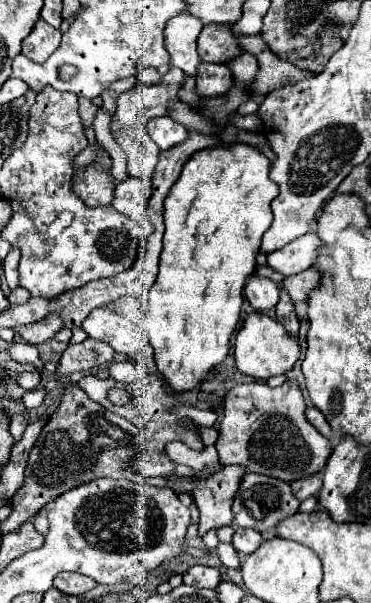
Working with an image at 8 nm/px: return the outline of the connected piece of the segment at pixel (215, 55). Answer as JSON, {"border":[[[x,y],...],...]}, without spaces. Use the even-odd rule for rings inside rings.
{"border":[[[208,24],[204,32],[198,36],[198,54],[202,62],[226,62],[226,58],[234,58],[240,46],[232,34],[232,24]]]}

